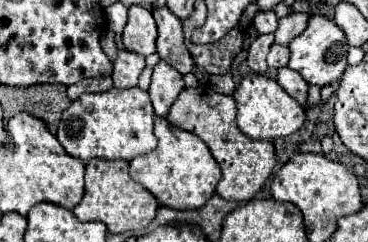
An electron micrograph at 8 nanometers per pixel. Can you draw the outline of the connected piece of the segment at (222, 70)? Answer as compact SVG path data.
M192 16L190 20L184 20L184 40L186 48L190 50L194 64L204 68L208 74L226 74L234 56L242 50L242 32L238 28L230 30L222 40L216 40L212 44L192 44Z

